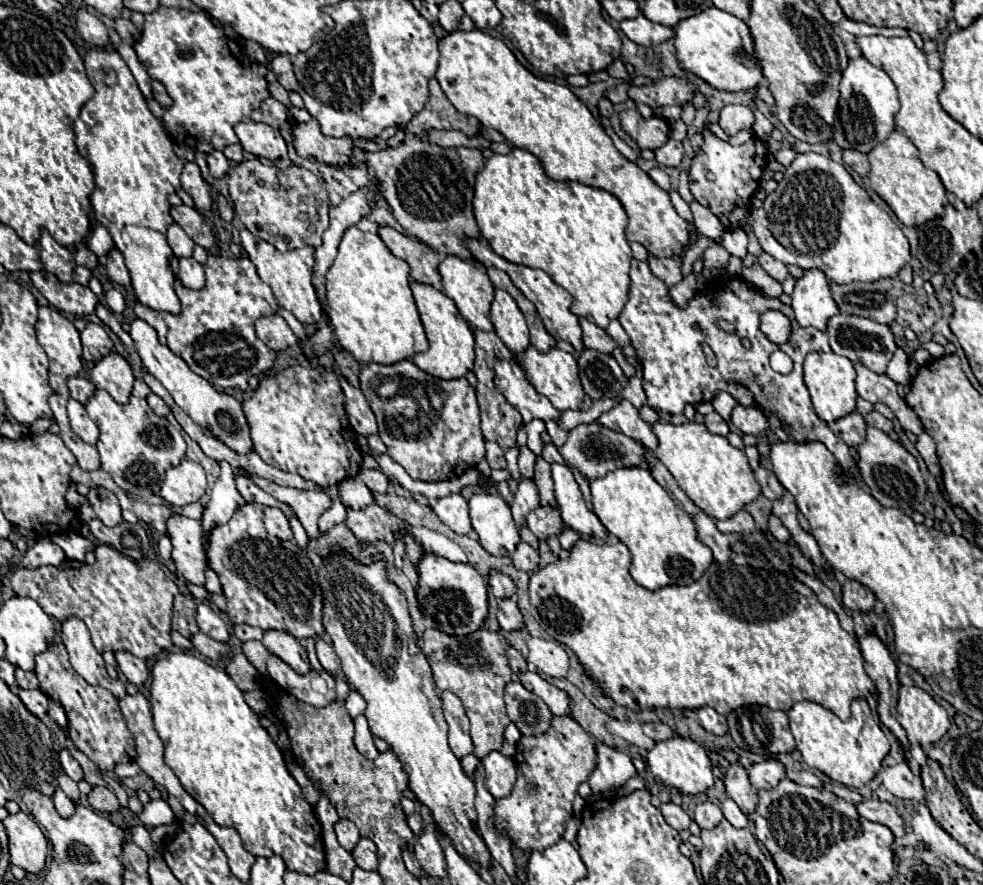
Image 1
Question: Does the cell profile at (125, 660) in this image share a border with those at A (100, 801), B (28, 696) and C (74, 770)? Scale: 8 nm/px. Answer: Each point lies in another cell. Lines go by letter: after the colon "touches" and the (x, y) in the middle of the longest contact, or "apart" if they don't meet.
A: apart
B: apart
C: apart

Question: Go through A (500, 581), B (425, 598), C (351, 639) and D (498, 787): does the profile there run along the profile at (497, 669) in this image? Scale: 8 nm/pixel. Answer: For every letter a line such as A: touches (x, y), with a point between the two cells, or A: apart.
A: apart
B: touches (452, 635)
C: touches (429, 667)
D: touches (489, 752)

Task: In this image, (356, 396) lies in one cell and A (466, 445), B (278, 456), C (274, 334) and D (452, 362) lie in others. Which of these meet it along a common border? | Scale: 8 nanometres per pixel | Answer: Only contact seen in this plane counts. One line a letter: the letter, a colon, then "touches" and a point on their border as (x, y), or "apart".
A: touches (370, 408)
B: touches (345, 407)
C: apart
D: apart

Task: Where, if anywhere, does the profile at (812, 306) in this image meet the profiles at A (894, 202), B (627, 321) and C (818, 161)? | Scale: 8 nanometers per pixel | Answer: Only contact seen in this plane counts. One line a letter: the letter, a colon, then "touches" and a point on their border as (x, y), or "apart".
A: apart
B: touches (801, 325)
C: touches (819, 269)

